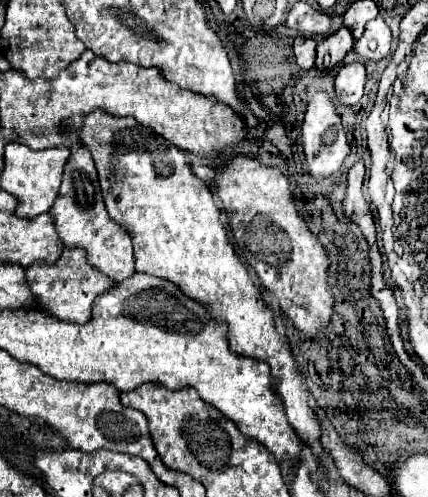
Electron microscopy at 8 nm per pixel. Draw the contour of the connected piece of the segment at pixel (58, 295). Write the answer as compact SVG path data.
M66 248L54 264L46 264L46 262L32 264L32 266L28 266L26 276L28 276L28 284L30 284L32 292L38 298L38 308L50 312L58 320L78 322L78 324L90 322L96 296L100 296L116 286L116 280L108 278L106 274L100 274L100 270L96 270L92 264L88 264L86 252L82 248Z

